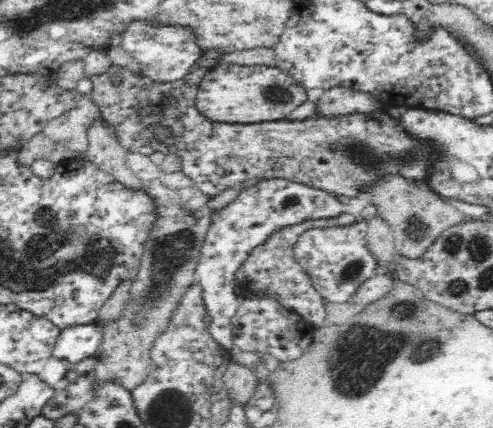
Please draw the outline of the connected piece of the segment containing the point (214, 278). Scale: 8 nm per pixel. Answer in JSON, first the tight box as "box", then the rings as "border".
{"box":[194,178,343,350],"border":[[[272,178],[260,180],[243,190],[231,205],[212,214],[194,279],[202,288],[209,333],[221,347],[229,350],[234,346],[232,318],[239,308],[240,299],[233,280],[239,268],[250,257],[251,251],[257,245],[267,242],[277,230],[306,221],[335,218],[342,210],[343,204],[325,190],[284,178]]]}

